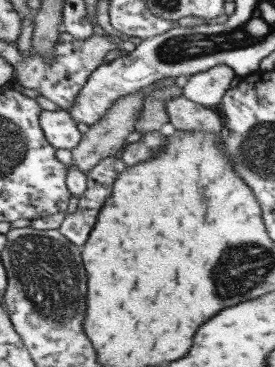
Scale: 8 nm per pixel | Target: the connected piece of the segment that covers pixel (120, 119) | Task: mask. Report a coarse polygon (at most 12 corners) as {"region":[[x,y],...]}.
{"region":[[167,77],[124,96],[71,150],[88,174],[120,156],[141,120],[148,94],[182,78]]}

